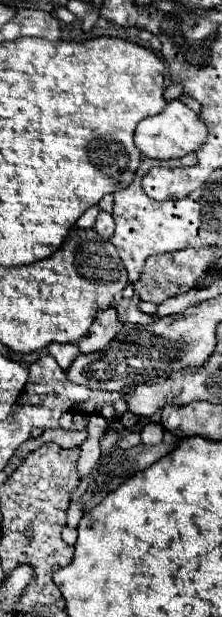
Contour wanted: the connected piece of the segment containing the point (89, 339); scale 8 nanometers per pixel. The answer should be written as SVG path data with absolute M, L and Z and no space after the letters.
M115 308L101 310L101 314L95 318L91 330L79 340L79 350L83 354L99 352L103 346L111 342L111 338L123 328L123 322L115 322Z

